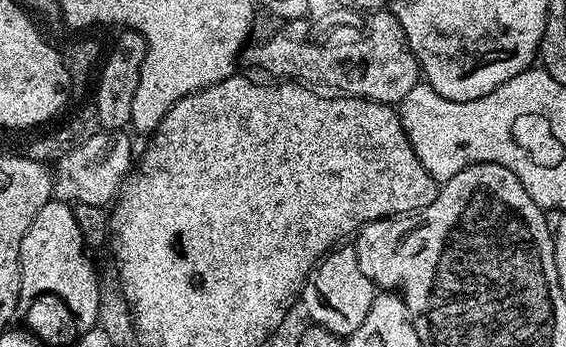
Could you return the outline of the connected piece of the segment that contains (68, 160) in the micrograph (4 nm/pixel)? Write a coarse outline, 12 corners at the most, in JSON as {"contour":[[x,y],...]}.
{"contour":[[124,130],[56,160],[60,202],[105,207],[135,163]]}

